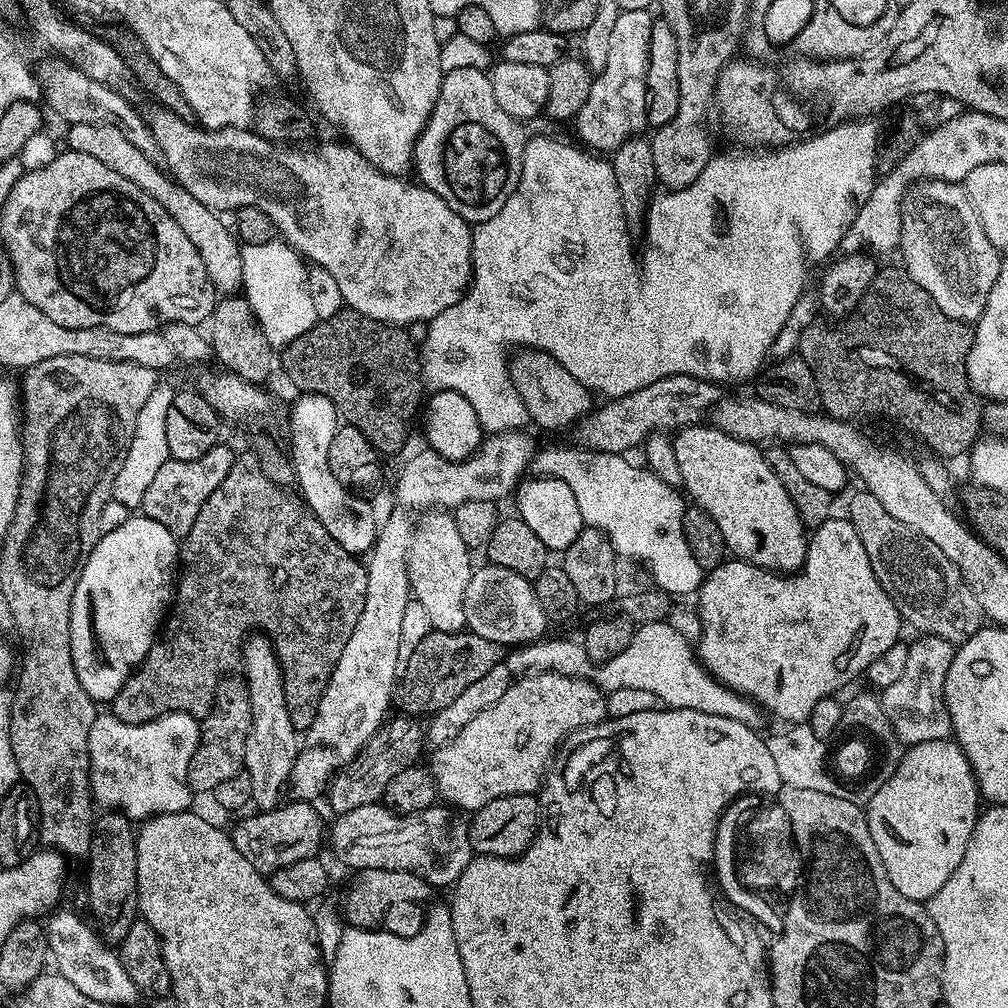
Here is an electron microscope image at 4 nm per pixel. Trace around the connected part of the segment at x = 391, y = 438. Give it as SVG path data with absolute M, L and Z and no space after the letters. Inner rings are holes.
M346 308L336 315L318 320L308 332L281 349L282 368L300 392L320 393L332 400L339 413L347 416L356 428L363 430L368 441L381 455L398 453L406 444L412 420L421 409L424 393L423 369L419 351L405 329L397 325L380 323Z

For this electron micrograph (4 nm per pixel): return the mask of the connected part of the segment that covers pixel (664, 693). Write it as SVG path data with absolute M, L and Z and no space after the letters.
M672 622L641 624L630 638L630 646L622 654L595 665L588 678L605 694L612 692L649 692L657 696L661 705L670 708L698 710L702 714L718 714L718 718L734 718L734 722L748 724L755 718L758 708L753 701L728 688L709 674L700 663L697 653Z

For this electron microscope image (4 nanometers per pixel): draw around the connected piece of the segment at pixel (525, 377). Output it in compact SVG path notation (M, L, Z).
M520 350L511 357L508 373L528 411L528 419L548 432L560 432L572 423L583 421L593 411L593 393L566 366L562 366L552 355L543 350Z

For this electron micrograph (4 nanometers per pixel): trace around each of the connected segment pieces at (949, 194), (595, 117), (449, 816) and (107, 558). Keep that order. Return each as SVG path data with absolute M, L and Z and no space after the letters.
M926 180L912 189L904 202L898 252L904 255L902 264L910 278L938 302L942 314L965 322L980 319L998 278L1002 252L986 238L963 183Z
M646 8L621 10L618 14L618 22L614 22L614 30L610 34L610 55L606 58L606 66L595 73L590 94L582 110L578 110L574 117L575 139L585 149L611 154L618 146L622 146L622 142L639 137L643 133L640 131L649 127L646 70L653 19L653 13Z
M383 803L358 806L355 810L339 813L336 822L330 828L330 844L336 850L336 856L352 870L361 868L377 868L378 870L406 870L423 878L426 883L455 885L456 880L466 870L466 866L474 858L467 819L449 807L435 804L418 813L398 814Z
M132 514L122 526L101 535L78 578L70 610L70 650L74 670L78 670L78 682L82 682L82 690L86 690L92 700L112 701L128 676L146 658L173 602L177 576L178 540L166 526L162 526L162 522L154 522L154 518L143 514Z

